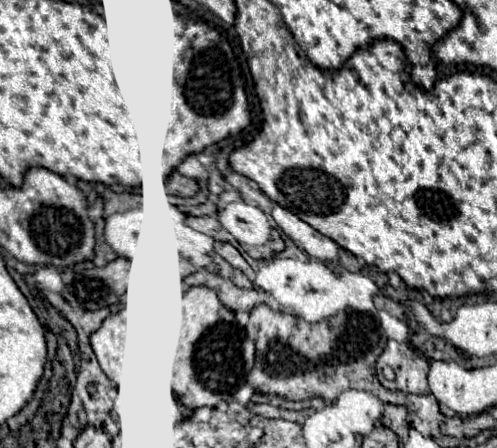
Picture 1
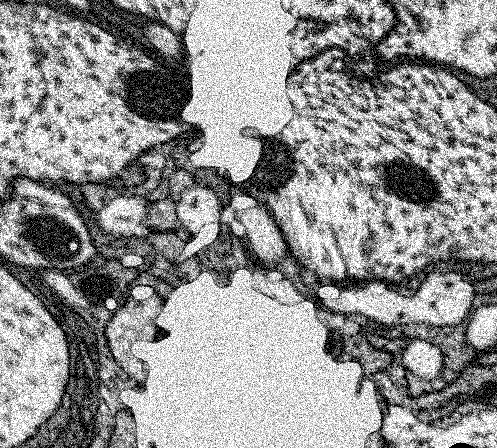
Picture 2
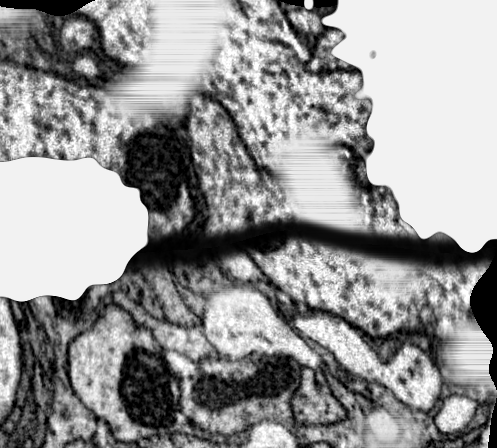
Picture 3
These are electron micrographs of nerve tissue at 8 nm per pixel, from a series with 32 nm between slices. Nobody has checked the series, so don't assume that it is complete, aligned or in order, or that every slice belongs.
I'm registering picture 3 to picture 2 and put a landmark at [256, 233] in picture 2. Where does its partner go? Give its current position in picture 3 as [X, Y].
[236, 266]

